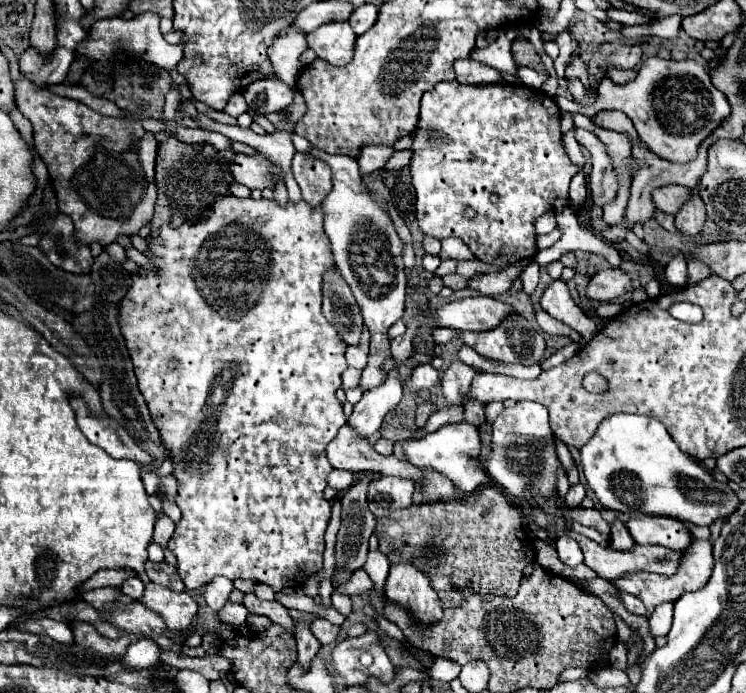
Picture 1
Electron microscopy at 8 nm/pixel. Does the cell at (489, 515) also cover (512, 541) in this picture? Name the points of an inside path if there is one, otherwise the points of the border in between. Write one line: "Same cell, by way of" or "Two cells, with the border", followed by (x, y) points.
Same cell, by way of (508, 526)

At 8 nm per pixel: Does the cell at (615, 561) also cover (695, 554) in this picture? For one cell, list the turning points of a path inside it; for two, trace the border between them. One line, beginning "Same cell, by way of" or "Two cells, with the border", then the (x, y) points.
Two cells, with the border (613, 582), (621, 579), (621, 576), (628, 575), (629, 572), (638, 571), (672, 576), (677, 571), (681, 558), (684, 557), (684, 551)

